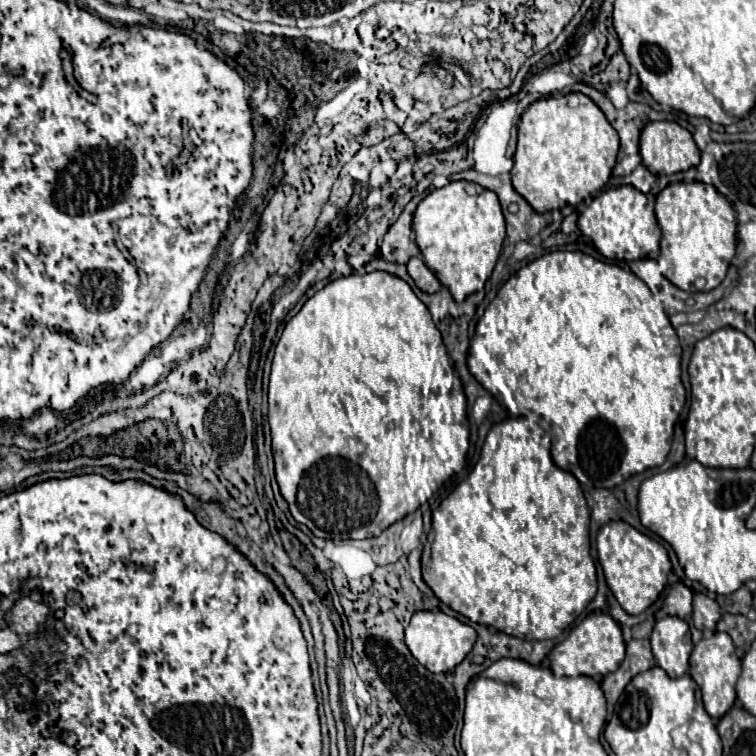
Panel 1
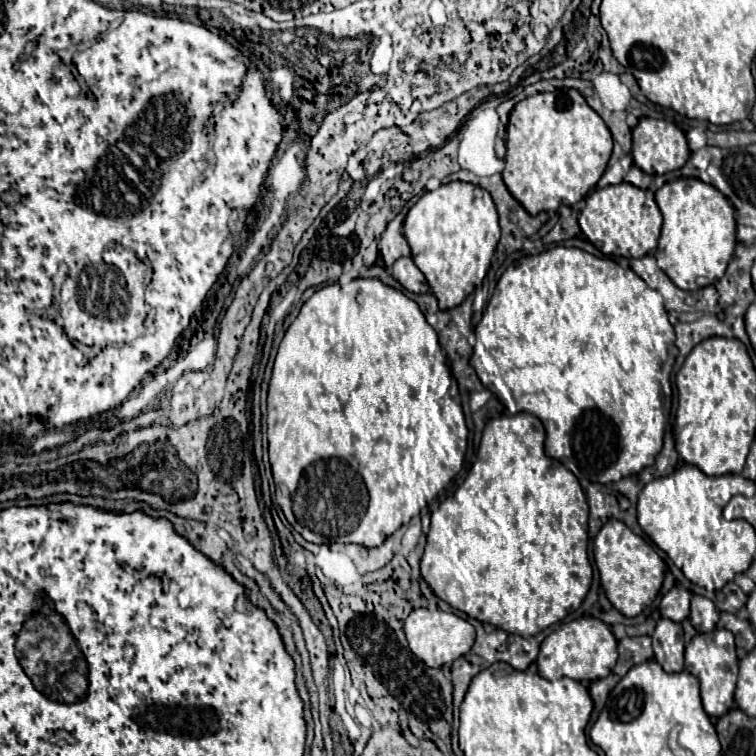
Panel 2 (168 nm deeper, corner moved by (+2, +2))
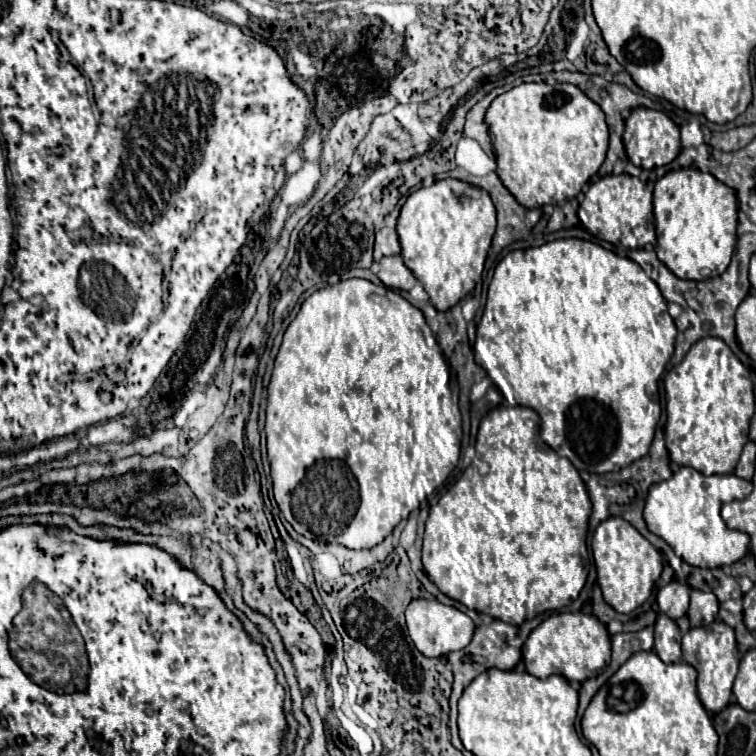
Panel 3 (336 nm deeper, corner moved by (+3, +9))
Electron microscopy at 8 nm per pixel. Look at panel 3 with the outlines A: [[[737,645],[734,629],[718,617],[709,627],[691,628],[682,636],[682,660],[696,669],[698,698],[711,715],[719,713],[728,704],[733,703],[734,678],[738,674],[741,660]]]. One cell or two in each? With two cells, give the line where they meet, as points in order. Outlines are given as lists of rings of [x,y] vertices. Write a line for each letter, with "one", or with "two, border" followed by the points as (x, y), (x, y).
A: one

